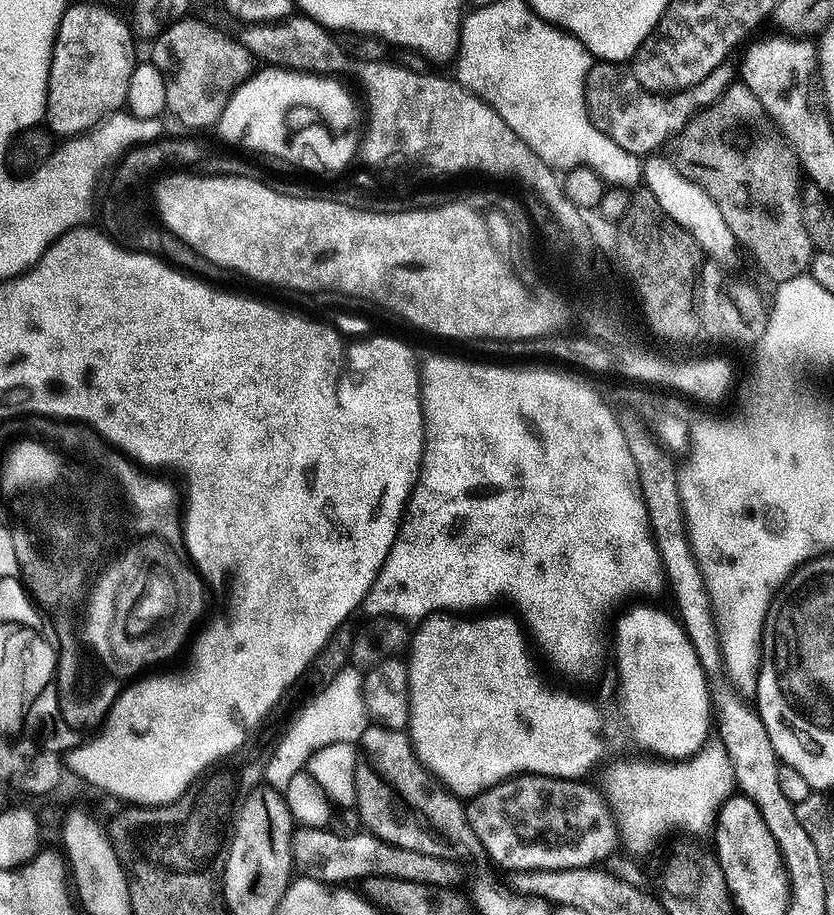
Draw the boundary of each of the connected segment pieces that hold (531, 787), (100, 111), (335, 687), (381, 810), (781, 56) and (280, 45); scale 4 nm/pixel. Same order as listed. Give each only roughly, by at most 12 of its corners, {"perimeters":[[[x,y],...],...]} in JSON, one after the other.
{"perimeters":[[[512,776],[467,801],[500,868],[599,865],[618,846],[579,779]],[[65,7],[48,104],[69,133],[125,107],[132,30]],[[345,666],[301,706],[262,777],[282,790],[334,742],[370,726],[361,669]],[[367,761],[355,768],[361,827],[412,856],[460,860]],[[788,34],[756,40],[739,79],[784,136],[810,99],[818,56]],[[306,15],[256,24],[239,41],[265,65],[340,74],[335,35]]]}

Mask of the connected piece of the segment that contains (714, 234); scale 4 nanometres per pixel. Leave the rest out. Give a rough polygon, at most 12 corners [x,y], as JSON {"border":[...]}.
{"border":[[649,155],[643,187],[695,247],[736,251],[735,233],[700,186]]}

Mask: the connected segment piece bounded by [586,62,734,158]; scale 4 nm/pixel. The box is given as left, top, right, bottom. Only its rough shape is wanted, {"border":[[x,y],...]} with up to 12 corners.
{"border":[[612,62],[586,84],[590,123],[641,158],[713,104],[734,80],[657,94]]}

